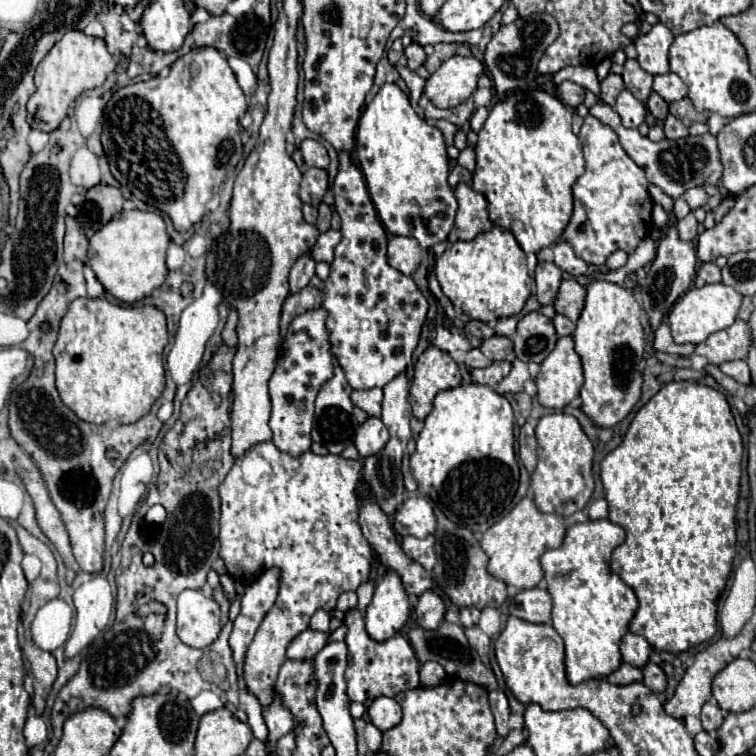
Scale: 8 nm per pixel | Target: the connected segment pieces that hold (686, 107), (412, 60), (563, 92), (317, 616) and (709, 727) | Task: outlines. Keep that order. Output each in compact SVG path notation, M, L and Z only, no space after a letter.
M688 97L670 103L670 113L674 113L674 117L678 117L686 127L690 127L690 125L696 123L696 121L698 121L698 123L706 123L708 117L710 117L708 111L702 111L702 113L696 111L694 105L692 105L692 101L690 101Z
M410 43L410 45L406 47L404 55L406 55L406 59L408 59L408 69L410 69L410 71L416 71L416 69L424 63L424 59L426 59L426 53L424 53L422 45L418 45L418 43Z
M564 81L564 83L560 83L558 93L560 93L560 97L564 99L564 103L568 103L568 105L574 107L574 109L584 101L584 89L582 89L580 85L572 83L572 81Z
M318 609L318 611L316 611L314 615L312 615L312 619L310 619L310 629L314 629L314 631L324 631L324 633L328 633L328 631L330 631L330 619L332 619L330 611Z
M708 701L708 703L702 707L700 721L702 721L704 731L714 733L714 731L722 725L722 721L724 721L724 711L722 711L714 701Z

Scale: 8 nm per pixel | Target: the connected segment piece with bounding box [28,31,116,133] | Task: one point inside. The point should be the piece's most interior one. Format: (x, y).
(76, 63)

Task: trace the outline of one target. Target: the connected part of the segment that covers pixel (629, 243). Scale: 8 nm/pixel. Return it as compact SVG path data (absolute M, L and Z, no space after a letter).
M588 115L578 133L578 139L584 147L586 171L572 189L574 213L560 241L568 241L574 253L588 265L602 267L608 255L618 249L632 255L640 241L650 233L652 197L648 193L648 181L642 169L638 169L638 165L626 157L624 149L618 145L614 129Z

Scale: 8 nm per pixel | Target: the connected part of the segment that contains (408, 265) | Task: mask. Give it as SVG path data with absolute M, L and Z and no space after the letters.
M392 235L388 241L388 263L404 275L412 275L422 259L422 249L414 237Z

